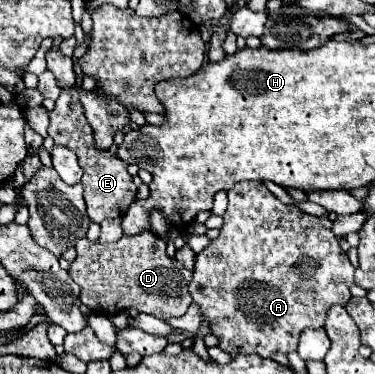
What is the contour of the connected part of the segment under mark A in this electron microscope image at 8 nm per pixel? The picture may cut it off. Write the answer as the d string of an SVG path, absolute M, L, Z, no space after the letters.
M239 181L237 185L233 185L233 189L227 191L227 195L229 195L229 207L223 215L225 223L221 227L221 235L215 241L211 241L211 245L205 251L201 251L197 255L195 269L193 269L193 281L189 285L189 293L191 293L193 301L201 305L203 319L211 323L211 333L219 337L219 349L223 349L227 353L257 353L261 357L271 357L273 353L285 353L287 355L287 353L297 349L297 341L299 341L299 335L301 335L303 329L323 327L327 309L331 305L345 305L351 299L349 287L353 285L353 271L355 269L349 263L347 253L339 247L339 239L331 231L331 221L327 217L315 217L315 215L309 215L309 213L301 211L297 205L281 203L261 181Z

